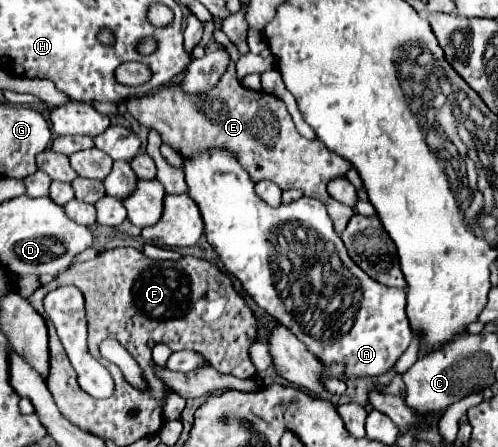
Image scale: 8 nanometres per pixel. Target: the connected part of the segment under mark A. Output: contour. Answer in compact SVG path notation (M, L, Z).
M214 149L214 151L202 151L198 153L196 157L190 157L190 159L184 159L184 175L186 175L186 183L188 183L188 195L196 201L200 213L202 213L202 219L204 219L204 233L206 233L206 239L208 243L214 247L214 251L218 253L220 261L224 263L224 267L228 269L228 273L232 277L236 277L244 291L258 303L258 307L262 307L266 313L270 313L276 321L280 321L282 325L286 325L304 345L306 349L316 355L318 361L324 361L324 365L334 365L334 363L342 363L346 367L344 371L344 377L358 377L358 379L364 379L364 377L380 377L380 375L386 375L394 365L396 361L400 359L400 355L406 351L406 347L410 345L412 341L412 331L410 331L410 323L406 319L406 313L404 313L404 307L406 307L406 293L404 289L396 289L396 287L386 287L378 281L374 281L372 277L368 277L346 253L346 247L342 243L342 239L336 235L336 231L332 229L332 221L326 213L326 207L318 201L318 199L310 199L310 197L300 197L298 201L290 203L290 205L280 205L276 209L268 207L264 201L258 199L258 195L254 193L254 183L252 179L248 177L248 173L244 169L240 169L240 163L236 161L236 157L224 149Z

